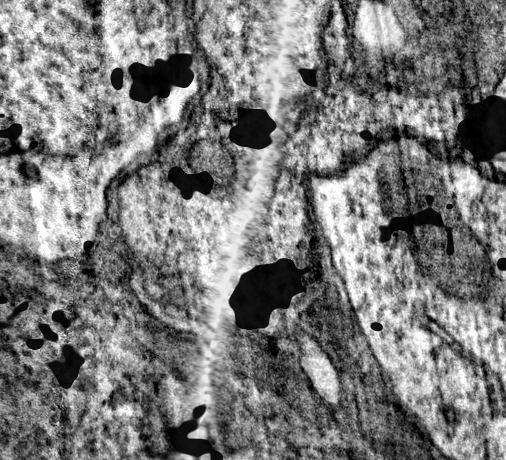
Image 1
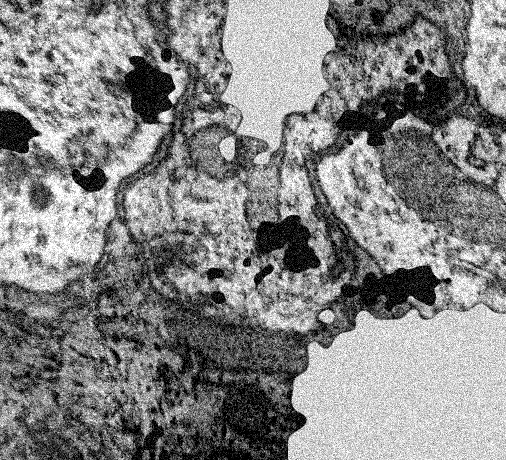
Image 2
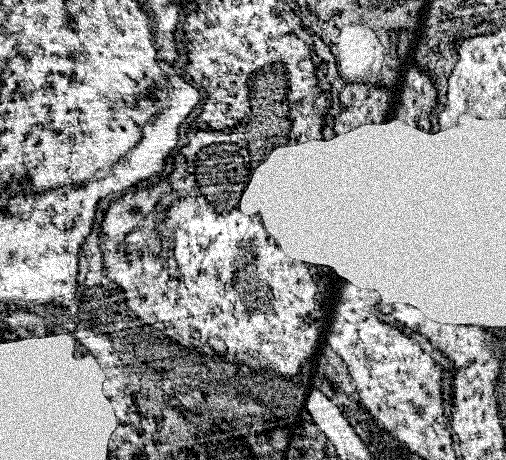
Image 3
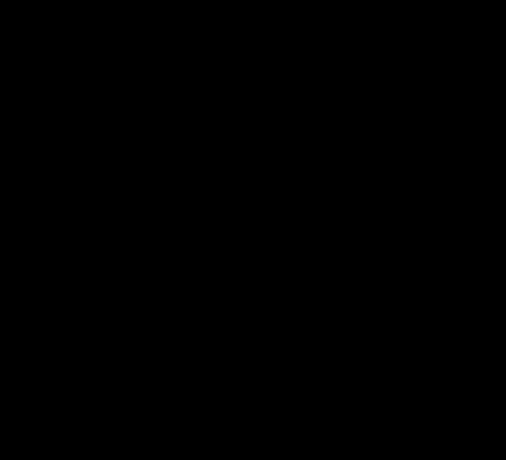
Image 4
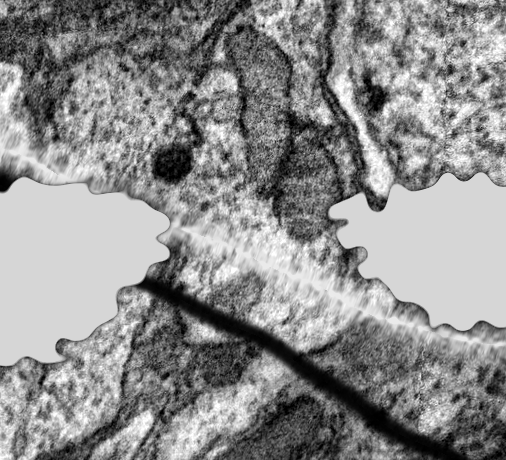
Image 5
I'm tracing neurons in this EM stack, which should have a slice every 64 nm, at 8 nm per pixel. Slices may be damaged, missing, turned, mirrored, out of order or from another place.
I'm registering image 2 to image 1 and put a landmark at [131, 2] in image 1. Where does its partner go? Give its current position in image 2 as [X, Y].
[72, 1]

